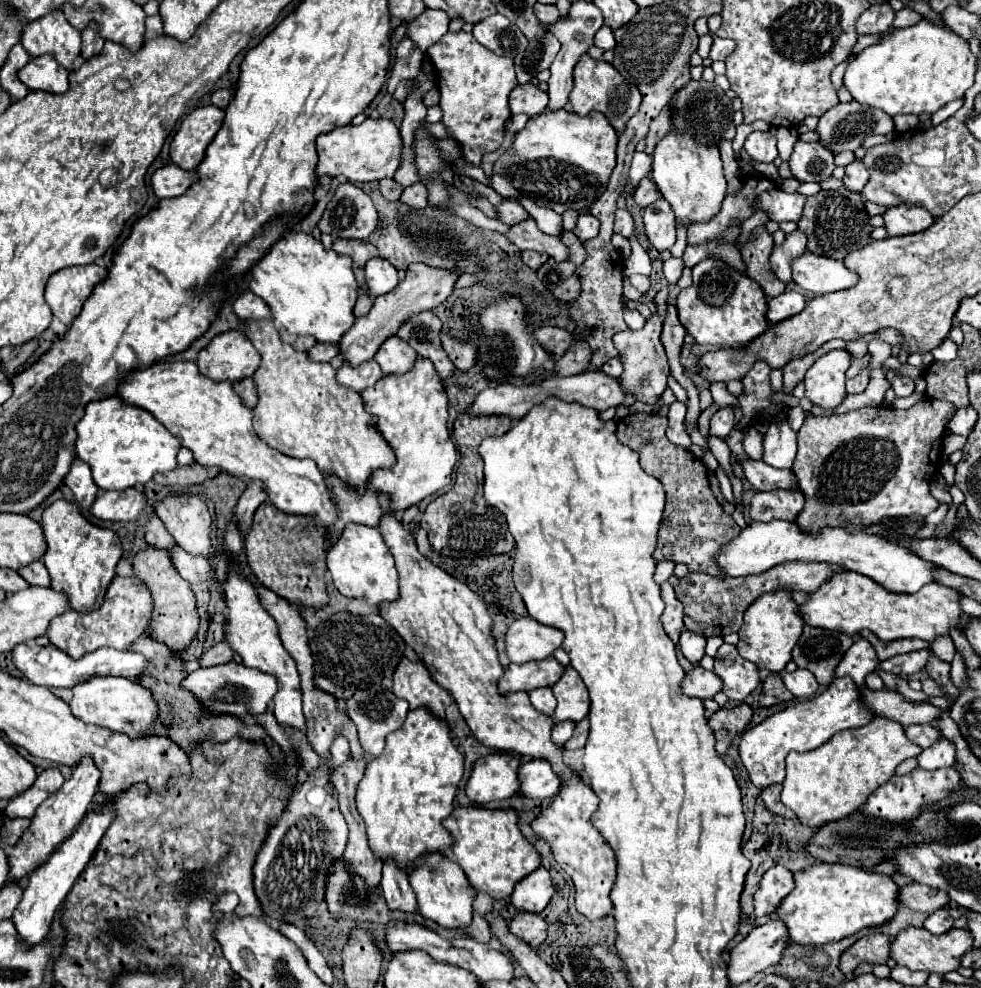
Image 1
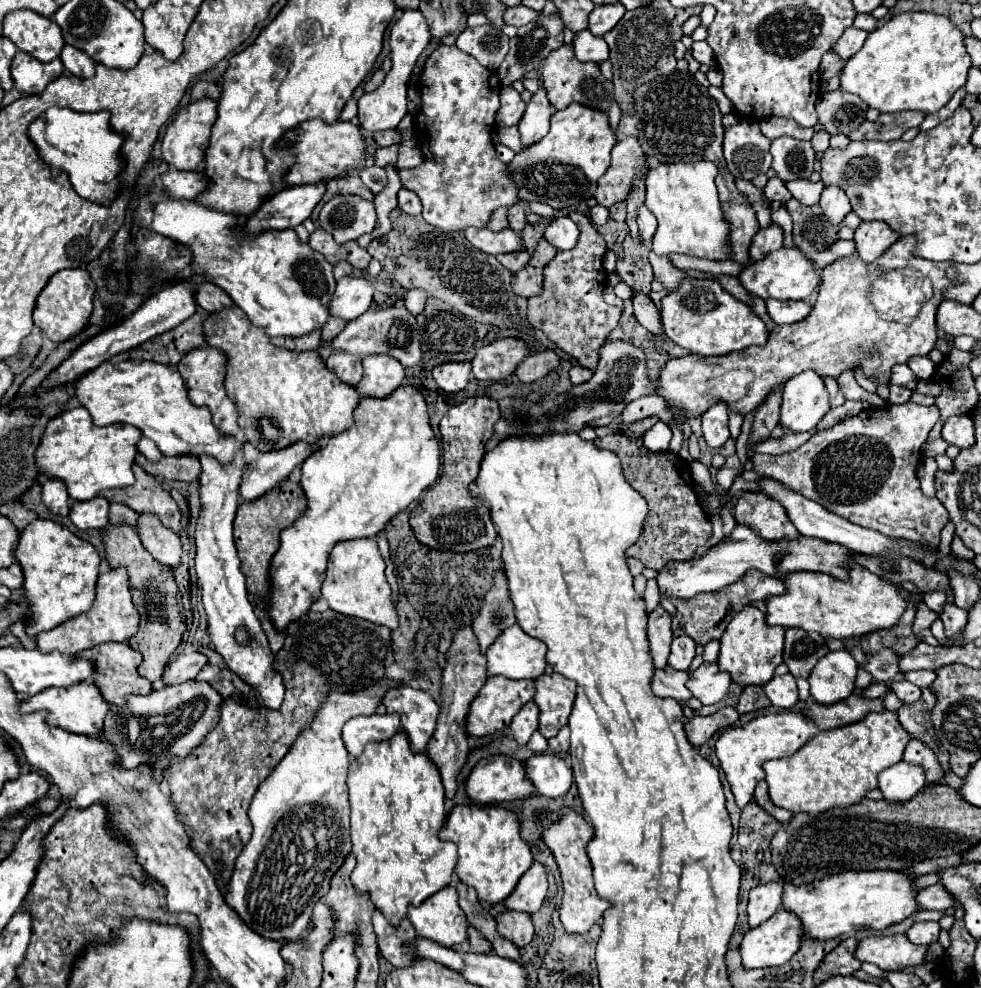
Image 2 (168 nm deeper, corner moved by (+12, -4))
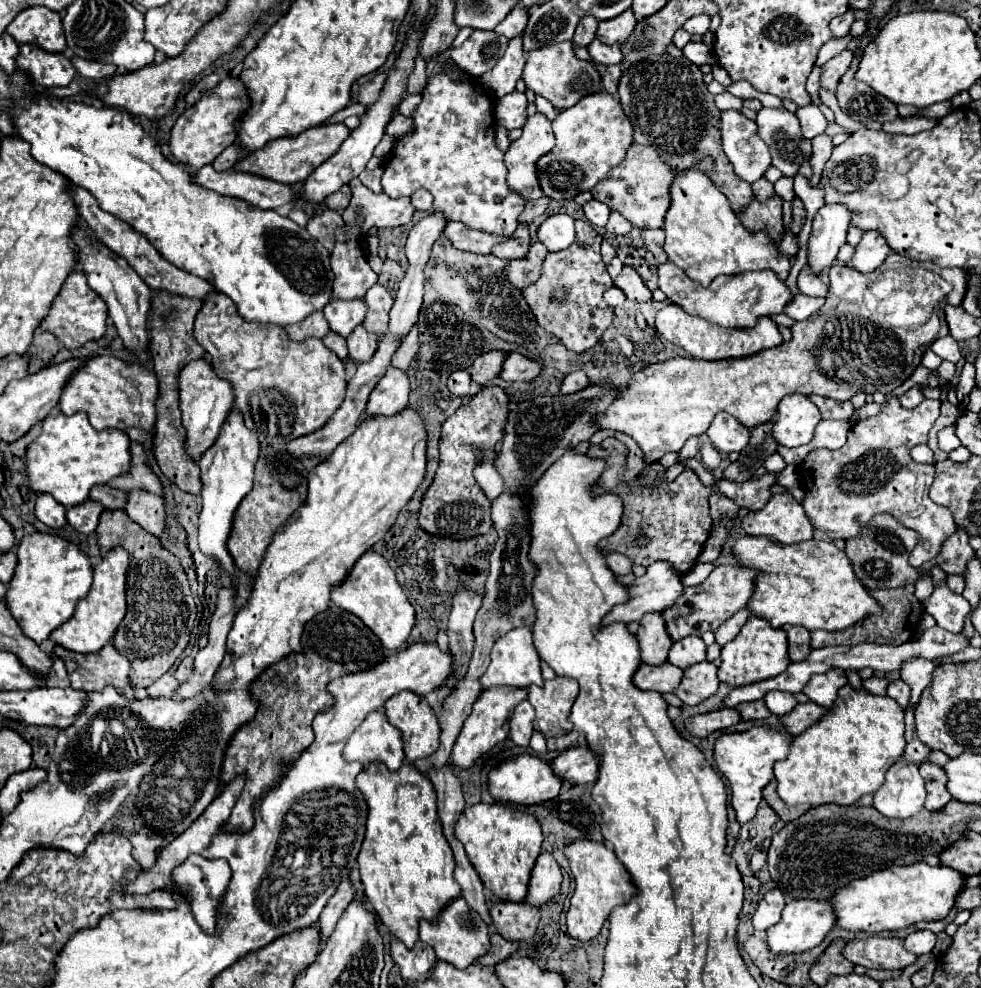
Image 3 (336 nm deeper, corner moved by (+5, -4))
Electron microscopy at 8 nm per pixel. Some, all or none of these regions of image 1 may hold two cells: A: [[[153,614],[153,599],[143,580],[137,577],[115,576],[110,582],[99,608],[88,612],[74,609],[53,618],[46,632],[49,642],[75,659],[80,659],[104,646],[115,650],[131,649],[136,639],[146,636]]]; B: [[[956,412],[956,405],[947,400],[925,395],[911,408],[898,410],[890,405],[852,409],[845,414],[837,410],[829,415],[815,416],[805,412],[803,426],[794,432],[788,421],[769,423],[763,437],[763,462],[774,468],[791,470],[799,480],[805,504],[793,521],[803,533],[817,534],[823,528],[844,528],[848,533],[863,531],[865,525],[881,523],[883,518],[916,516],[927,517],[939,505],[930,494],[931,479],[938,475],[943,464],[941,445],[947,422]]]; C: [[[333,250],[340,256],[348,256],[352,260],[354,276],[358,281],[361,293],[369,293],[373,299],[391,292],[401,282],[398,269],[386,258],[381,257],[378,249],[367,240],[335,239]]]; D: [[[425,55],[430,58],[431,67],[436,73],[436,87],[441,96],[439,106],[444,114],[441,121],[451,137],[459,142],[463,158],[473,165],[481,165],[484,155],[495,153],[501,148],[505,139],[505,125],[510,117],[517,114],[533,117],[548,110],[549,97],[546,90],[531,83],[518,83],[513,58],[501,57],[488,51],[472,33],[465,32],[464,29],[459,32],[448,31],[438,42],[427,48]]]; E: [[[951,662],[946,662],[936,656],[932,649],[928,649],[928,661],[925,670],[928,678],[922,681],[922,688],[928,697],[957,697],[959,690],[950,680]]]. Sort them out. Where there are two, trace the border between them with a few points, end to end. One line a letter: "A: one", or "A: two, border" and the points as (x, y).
A: one
B: two, border (797, 433), (796, 453), (792, 468)
C: two, border (379, 256), (372, 257), (364, 265), (364, 282), (369, 292)
D: two, border (518, 83), (511, 90), (508, 97), (508, 108), (513, 114)
E: two, border (929, 677), (936, 680), (942, 686), (945, 695)

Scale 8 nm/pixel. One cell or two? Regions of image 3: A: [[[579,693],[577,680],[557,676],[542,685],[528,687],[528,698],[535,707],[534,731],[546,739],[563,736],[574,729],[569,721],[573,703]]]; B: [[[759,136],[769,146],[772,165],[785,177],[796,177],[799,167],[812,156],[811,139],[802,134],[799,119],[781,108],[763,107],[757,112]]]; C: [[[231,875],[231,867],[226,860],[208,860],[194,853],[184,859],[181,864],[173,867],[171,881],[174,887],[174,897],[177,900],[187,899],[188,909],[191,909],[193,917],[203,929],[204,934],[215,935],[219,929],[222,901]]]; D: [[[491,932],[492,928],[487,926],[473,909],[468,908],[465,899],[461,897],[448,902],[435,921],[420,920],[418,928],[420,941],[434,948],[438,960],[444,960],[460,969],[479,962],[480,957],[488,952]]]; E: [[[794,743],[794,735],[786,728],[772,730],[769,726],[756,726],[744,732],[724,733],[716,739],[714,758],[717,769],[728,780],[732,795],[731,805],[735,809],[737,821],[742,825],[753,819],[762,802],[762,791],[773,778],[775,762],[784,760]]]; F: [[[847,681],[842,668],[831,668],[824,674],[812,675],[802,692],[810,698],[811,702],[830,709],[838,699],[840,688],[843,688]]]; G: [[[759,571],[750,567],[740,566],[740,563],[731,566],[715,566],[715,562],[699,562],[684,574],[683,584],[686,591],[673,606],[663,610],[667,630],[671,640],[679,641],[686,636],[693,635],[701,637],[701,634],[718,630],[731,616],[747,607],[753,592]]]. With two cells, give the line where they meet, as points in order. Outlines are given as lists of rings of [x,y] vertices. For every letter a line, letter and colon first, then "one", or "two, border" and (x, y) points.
A: one
B: one
C: one
D: one
E: one
F: one
G: two, border (716, 567), (703, 581), (686, 587)

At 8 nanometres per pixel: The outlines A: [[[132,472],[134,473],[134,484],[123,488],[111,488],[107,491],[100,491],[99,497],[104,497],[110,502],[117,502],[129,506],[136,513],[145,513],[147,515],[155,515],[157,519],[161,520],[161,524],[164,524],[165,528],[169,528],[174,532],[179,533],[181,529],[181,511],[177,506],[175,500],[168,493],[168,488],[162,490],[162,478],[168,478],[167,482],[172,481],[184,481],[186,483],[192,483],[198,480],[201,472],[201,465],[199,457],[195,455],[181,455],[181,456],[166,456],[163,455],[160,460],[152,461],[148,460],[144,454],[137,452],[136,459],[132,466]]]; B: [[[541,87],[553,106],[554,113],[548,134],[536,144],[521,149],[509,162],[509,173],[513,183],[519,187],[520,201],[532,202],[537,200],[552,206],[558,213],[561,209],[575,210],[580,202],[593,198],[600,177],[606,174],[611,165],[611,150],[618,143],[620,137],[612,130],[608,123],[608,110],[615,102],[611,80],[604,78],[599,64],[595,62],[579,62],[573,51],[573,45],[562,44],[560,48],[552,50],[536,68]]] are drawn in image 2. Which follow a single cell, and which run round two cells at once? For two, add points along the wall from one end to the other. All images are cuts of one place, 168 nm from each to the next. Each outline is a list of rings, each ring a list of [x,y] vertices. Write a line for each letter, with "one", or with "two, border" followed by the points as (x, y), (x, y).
A: two, border (134, 461), (149, 474), (154, 475), (160, 480)
B: two, border (554, 111), (564, 109), (571, 102), (579, 102), (590, 107), (596, 107), (606, 113)

